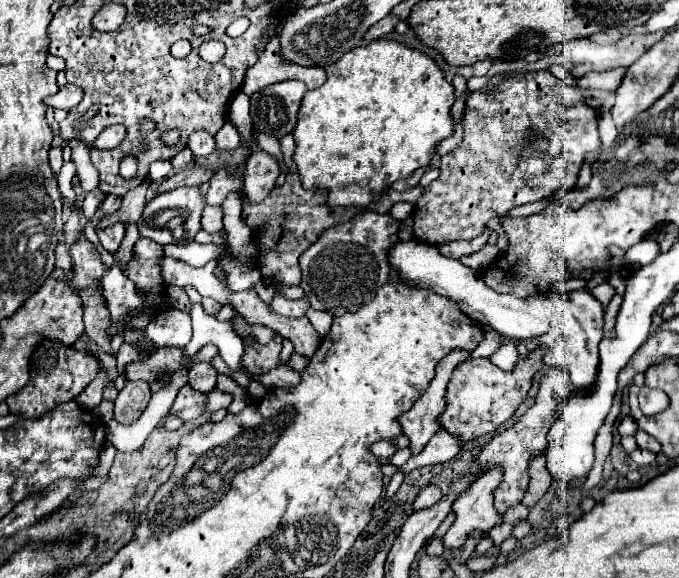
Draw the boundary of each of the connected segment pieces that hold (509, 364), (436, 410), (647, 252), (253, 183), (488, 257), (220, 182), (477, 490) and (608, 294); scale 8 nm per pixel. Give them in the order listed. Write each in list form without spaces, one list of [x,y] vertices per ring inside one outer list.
[[[506,341],[494,355],[492,355],[492,363],[498,365],[504,371],[512,371],[518,363],[518,351],[516,351],[516,343],[514,341]]]
[[[454,351],[452,355],[448,355],[448,359],[444,359],[444,363],[436,367],[436,377],[432,379],[428,391],[414,403],[410,411],[406,411],[400,417],[400,425],[404,427],[404,435],[408,435],[410,439],[410,449],[414,455],[420,453],[430,441],[430,437],[436,433],[436,429],[440,429],[438,419],[444,413],[444,399],[450,375],[456,365],[470,358],[471,356],[464,351]]]
[[[646,237],[646,239],[642,239],[638,245],[630,247],[630,249],[626,251],[626,257],[624,257],[624,259],[618,259],[618,257],[616,257],[616,261],[618,261],[620,265],[624,265],[624,263],[628,263],[628,261],[636,261],[636,263],[640,263],[640,265],[648,265],[648,263],[652,263],[658,255],[660,255],[660,245],[658,245],[658,241],[652,239],[652,237]]]
[[[258,149],[246,159],[244,169],[244,195],[252,201],[262,201],[276,185],[280,175],[280,163],[266,151]]]
[[[486,243],[480,251],[476,251],[476,253],[472,253],[472,255],[460,257],[460,261],[462,261],[464,265],[472,267],[472,269],[484,269],[484,267],[492,265],[492,263],[496,261],[496,257],[498,257],[498,247]]]
[[[222,167],[210,179],[210,189],[206,193],[206,203],[208,205],[222,205],[222,201],[226,199],[226,195],[230,191],[240,191],[240,189],[242,189],[242,179],[228,175],[226,167]]]
[[[500,465],[488,467],[486,473],[480,475],[476,483],[464,495],[460,495],[460,499],[456,499],[452,505],[456,521],[442,539],[448,549],[460,547],[474,529],[488,533],[494,525],[502,523],[500,513],[492,505],[492,491],[500,485],[502,473],[504,471]]]
[[[602,283],[602,285],[598,285],[596,289],[592,289],[594,299],[598,299],[598,301],[602,303],[604,311],[606,311],[606,307],[608,307],[608,303],[610,303],[610,299],[612,299],[612,295],[614,294],[614,287],[612,287],[612,285],[608,285],[608,283]]]

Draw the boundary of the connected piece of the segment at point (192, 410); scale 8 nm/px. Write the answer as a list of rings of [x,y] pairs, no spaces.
[[[188,383],[178,391],[176,399],[174,399],[174,405],[170,407],[168,415],[174,415],[174,417],[180,417],[182,421],[192,421],[196,417],[200,417],[204,413],[204,401],[206,401],[206,395],[192,389]]]

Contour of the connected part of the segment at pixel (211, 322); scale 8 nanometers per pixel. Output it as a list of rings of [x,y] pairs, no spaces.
[[[194,303],[190,309],[190,317],[192,317],[192,329],[194,329],[194,337],[192,341],[184,347],[186,353],[186,363],[190,361],[190,357],[194,353],[198,353],[204,345],[212,343],[218,347],[218,355],[224,359],[224,363],[232,369],[232,371],[245,371],[242,368],[242,355],[244,355],[244,343],[242,339],[234,333],[230,323],[222,323],[216,317],[204,313],[200,303]]]

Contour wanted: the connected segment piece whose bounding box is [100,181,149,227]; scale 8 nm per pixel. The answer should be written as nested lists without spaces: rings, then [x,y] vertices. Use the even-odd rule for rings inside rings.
[[[144,181],[144,183],[126,193],[122,197],[120,209],[112,213],[112,215],[104,216],[100,227],[108,227],[108,225],[112,225],[116,221],[122,221],[126,225],[138,222],[146,205],[148,187],[149,183]]]

